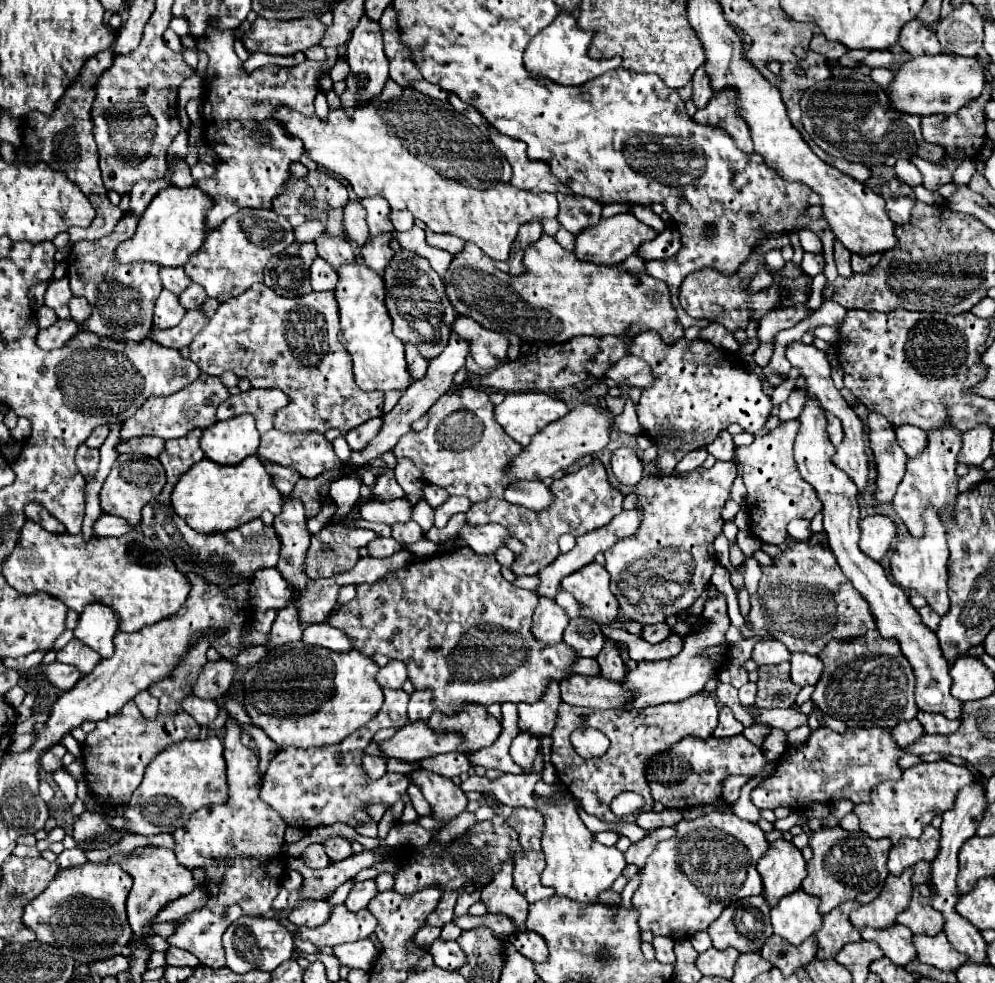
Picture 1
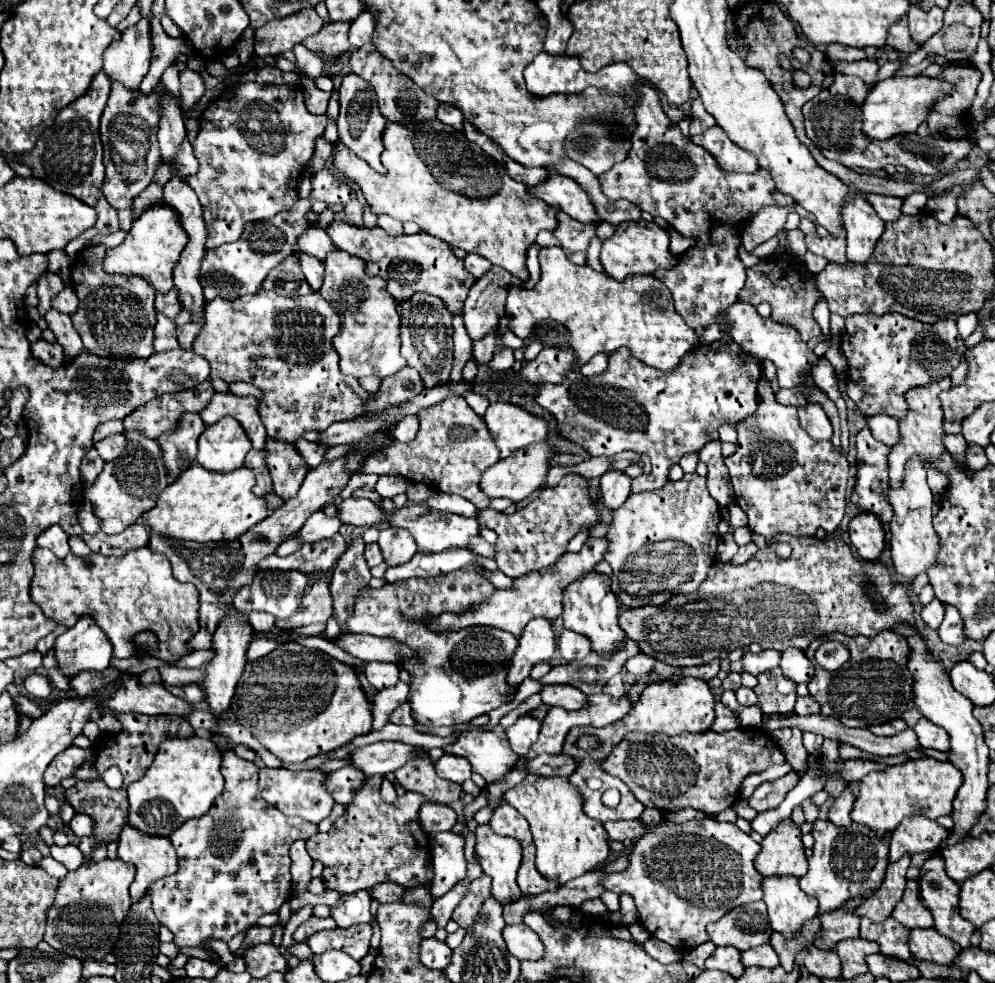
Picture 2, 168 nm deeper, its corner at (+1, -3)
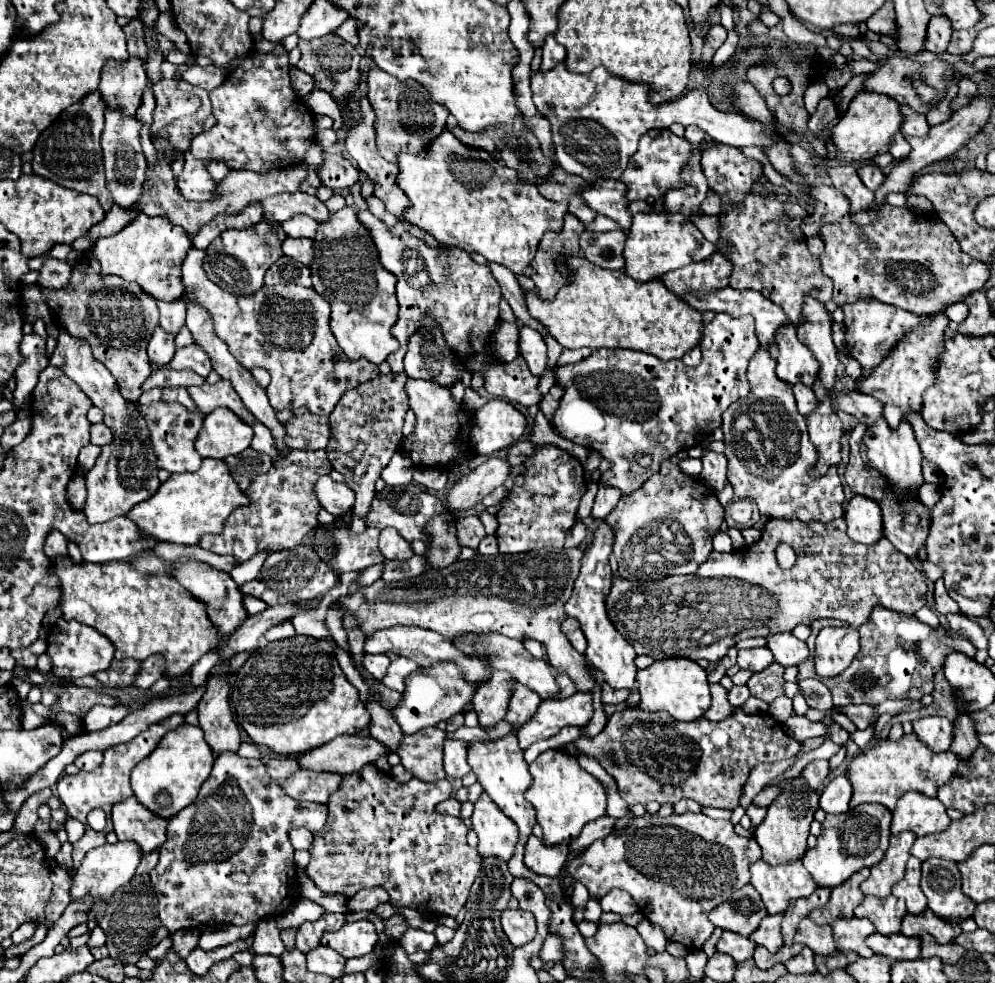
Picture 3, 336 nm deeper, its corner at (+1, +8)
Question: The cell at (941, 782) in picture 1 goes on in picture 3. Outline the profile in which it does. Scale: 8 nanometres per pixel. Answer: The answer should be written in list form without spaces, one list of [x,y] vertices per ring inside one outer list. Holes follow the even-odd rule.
[[[914,733],[904,735],[896,743],[888,739],[876,739],[874,747],[868,747],[848,765],[846,773],[854,787],[850,807],[854,809],[862,803],[880,803],[886,809],[894,811],[896,801],[908,791],[918,791],[928,797],[936,797],[938,787],[946,785],[956,775],[956,769],[958,769],[958,757],[952,751],[936,753],[926,743],[922,743]]]

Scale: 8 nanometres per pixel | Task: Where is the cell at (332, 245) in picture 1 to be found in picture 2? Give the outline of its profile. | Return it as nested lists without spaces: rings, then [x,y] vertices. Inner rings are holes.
[[[308,228],[300,240],[298,240],[298,248],[306,254],[312,254],[316,256],[318,260],[324,260],[326,254],[330,250],[334,250],[334,244],[332,240],[328,238],[328,234],[324,230],[316,230],[316,228]]]

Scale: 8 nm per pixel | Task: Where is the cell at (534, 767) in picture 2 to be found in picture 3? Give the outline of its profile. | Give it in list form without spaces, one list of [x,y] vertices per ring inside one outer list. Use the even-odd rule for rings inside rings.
[[[624,709],[614,713],[604,731],[596,737],[578,737],[576,741],[558,747],[560,751],[578,757],[586,755],[596,759],[618,783],[618,793],[628,805],[636,803],[650,803],[658,801],[660,805],[670,803],[674,805],[680,799],[694,799],[706,807],[718,807],[718,809],[736,809],[738,797],[742,793],[742,787],[748,779],[748,773],[758,763],[776,763],[788,757],[794,757],[800,751],[800,741],[794,741],[788,737],[782,729],[782,725],[770,717],[770,715],[746,715],[742,711],[736,711],[732,717],[724,721],[710,721],[706,717],[700,717],[690,723],[682,723],[672,719],[668,713],[648,713],[642,709]]]

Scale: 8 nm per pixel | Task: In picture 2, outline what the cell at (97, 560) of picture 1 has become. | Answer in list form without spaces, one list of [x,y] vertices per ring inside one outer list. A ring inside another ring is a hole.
[[[38,548],[34,552],[34,570],[36,574],[32,578],[30,596],[44,610],[44,614],[56,624],[64,624],[66,628],[72,628],[80,616],[92,616],[112,642],[116,658],[130,658],[136,652],[136,644],[132,642],[132,638],[144,630],[154,632],[158,638],[158,646],[148,650],[150,656],[160,658],[168,664],[176,664],[182,656],[192,654],[188,652],[188,640],[196,634],[196,628],[200,628],[198,592],[192,584],[182,584],[172,576],[172,568],[164,554],[156,554],[150,548],[138,548],[122,558],[92,552],[86,556],[86,560],[74,554],[68,554],[64,560],[58,560],[50,550]]]

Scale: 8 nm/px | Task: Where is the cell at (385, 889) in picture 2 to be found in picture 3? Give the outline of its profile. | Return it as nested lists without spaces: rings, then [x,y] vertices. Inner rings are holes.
[[[368,887],[368,889],[360,889],[350,901],[348,901],[348,907],[350,911],[364,911],[364,909],[376,909],[378,903],[384,903],[388,901],[390,895],[384,887]]]

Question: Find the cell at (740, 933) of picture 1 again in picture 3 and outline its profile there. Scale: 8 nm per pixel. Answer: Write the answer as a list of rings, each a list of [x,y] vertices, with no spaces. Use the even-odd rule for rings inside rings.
[[[746,885],[742,887],[740,897],[734,897],[718,905],[710,913],[710,921],[714,927],[720,927],[722,931],[732,931],[750,937],[766,915],[768,913],[764,909],[760,893],[752,885]]]

